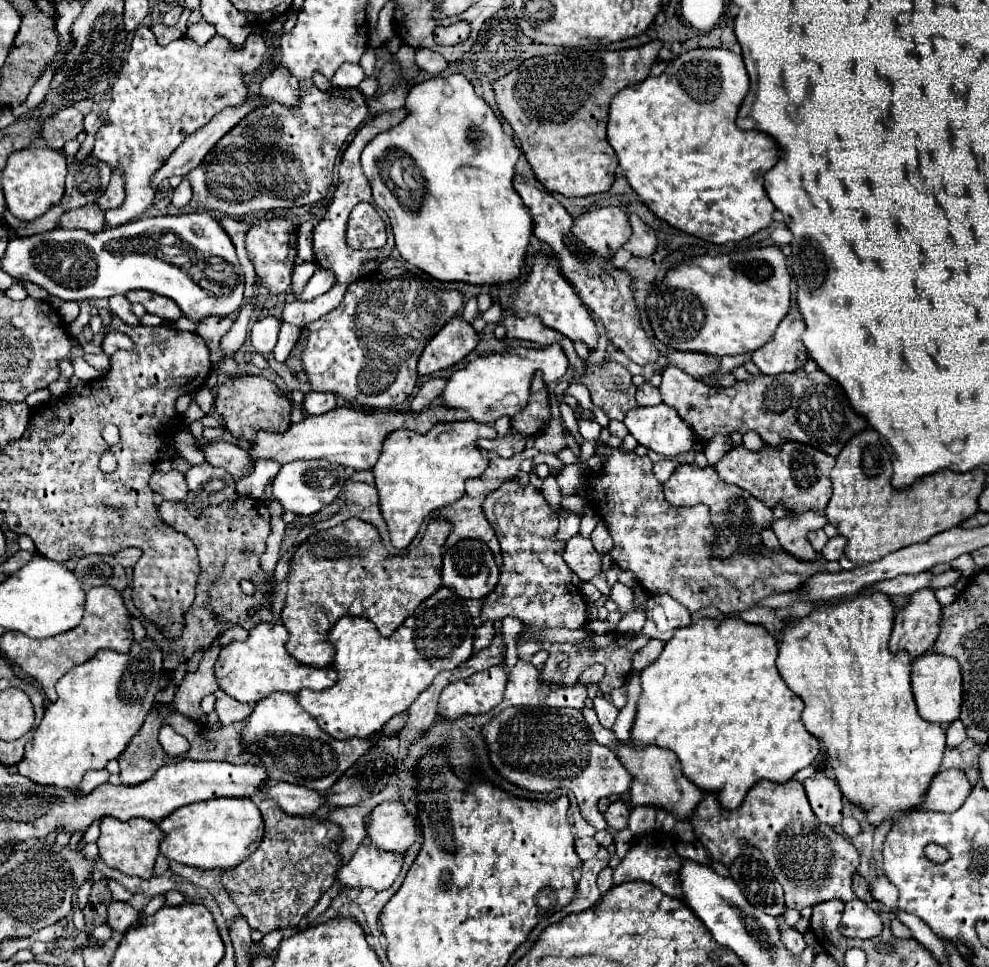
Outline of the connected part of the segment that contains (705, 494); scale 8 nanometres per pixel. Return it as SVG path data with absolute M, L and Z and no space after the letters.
M683 464L671 474L671 478L663 486L665 486L665 498L673 506L695 506L695 504L709 506L711 522L717 528L719 542L721 542L721 546L715 548L715 554L719 554L719 558L727 558L729 554L733 554L733 550L739 550L739 548L759 546L761 528L771 526L773 522L771 508L767 508L757 498L749 496L743 488L723 482L715 466L699 468L697 464Z

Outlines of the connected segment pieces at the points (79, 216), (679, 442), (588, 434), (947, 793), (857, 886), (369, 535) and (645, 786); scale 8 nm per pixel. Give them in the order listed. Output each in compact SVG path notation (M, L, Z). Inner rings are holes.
M87 204L77 210L65 212L59 218L59 226L63 226L63 228L83 228L89 232L103 230L103 224L105 224L105 212L99 210L99 206L95 206L95 204Z
M657 404L651 408L635 408L627 412L625 426L629 434L645 448L663 456L677 456L691 450L695 434L683 418L675 414L675 408Z
M591 418L579 420L579 434L583 440L597 440L599 432L601 432L601 426L595 420L591 420Z
M949 768L935 774L931 780L923 802L915 810L937 810L937 812L955 812L961 808L965 798L971 792L971 784L963 770Z
M859 874L853 876L853 892L857 894L857 898L865 900L867 904L873 902L873 898L871 898L871 894L869 894L869 890L867 890L867 880L865 880L863 876L859 876Z
M349 518L339 526L309 536L295 548L291 558L287 596L281 612L281 622L289 632L287 652L305 666L329 666L333 662L333 648L327 642L327 632L343 616L363 616L371 620L383 636L391 636L397 626L441 586L441 546L445 544L449 532L451 524L447 520L429 520L421 542L411 552L407 550L401 554L389 554L381 544L377 530L359 518Z
M619 742L615 748L615 754L619 762L629 770L629 774L635 778L631 784L631 802L637 804L651 804L665 810L671 810L677 814L677 818L685 820L691 816L693 808L701 800L701 790L685 776L681 774L681 766L677 756L661 746L635 746L633 742Z

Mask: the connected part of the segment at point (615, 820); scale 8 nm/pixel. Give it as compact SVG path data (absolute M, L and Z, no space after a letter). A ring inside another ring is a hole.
M615 800L611 802L611 806L607 808L607 812L603 814L609 828L613 830L623 830L627 826L627 820L629 820L629 808L627 808L627 802L625 800Z

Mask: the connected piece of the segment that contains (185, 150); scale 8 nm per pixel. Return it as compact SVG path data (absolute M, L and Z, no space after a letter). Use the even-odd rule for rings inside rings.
M261 98L259 102L245 102L241 106L233 106L223 110L219 116L215 116L207 126L203 126L201 130L197 130L195 134L191 134L177 150L175 154L171 154L171 158L167 158L167 162L155 172L155 178L151 180L151 184L155 188L159 188L159 184L165 178L171 176L187 176L195 166L199 166L205 158L205 154L215 146L215 142L219 138L223 138L233 126L237 126L237 122L241 118L245 118L251 110L255 110L257 106L263 106L265 100Z

